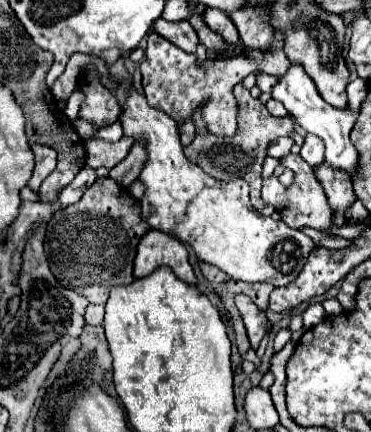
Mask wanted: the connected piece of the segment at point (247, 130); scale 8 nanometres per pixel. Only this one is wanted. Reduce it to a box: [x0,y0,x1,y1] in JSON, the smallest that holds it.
[185,84,295,216]

